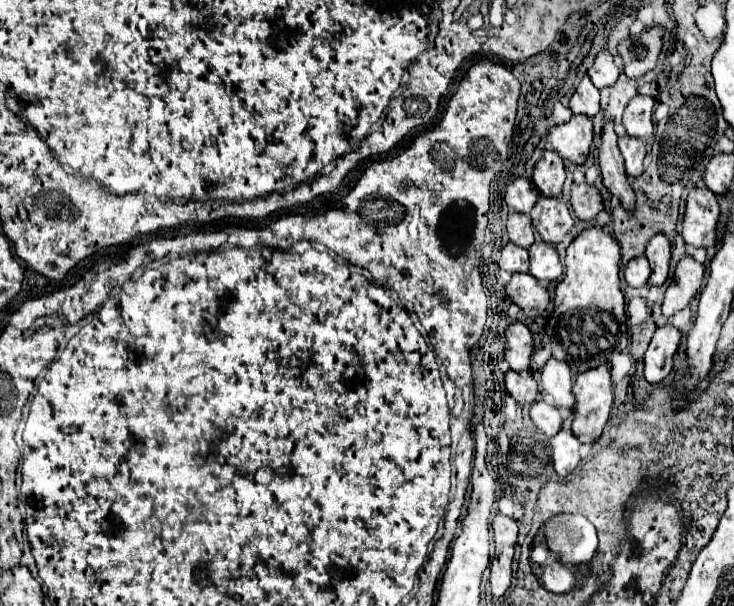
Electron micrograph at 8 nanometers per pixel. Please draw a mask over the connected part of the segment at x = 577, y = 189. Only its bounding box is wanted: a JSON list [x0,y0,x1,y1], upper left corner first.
[570,183,604,221]

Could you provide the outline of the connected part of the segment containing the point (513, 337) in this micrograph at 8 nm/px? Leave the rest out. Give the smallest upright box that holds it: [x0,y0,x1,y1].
[504,321,532,371]

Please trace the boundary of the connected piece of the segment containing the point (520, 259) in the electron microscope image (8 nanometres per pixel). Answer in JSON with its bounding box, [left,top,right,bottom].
[500,243,529,273]

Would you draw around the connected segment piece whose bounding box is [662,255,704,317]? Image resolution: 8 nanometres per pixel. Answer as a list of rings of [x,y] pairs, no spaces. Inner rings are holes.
[[[690,255],[680,259],[680,263],[674,269],[672,283],[668,285],[666,295],[664,295],[664,303],[662,303],[664,317],[672,317],[676,311],[690,305],[690,301],[702,287],[702,279],[704,279],[702,263],[698,263]]]

